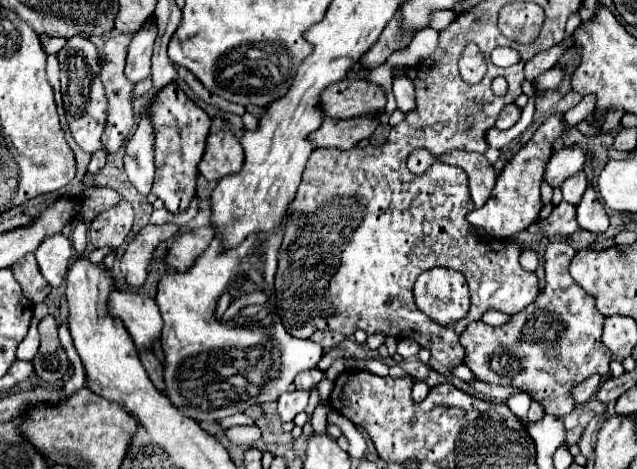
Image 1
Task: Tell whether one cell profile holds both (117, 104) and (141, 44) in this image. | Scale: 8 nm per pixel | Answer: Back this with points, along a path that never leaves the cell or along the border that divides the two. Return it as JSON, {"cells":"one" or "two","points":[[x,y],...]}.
{"cells":"two","points":[[131,35],[131,42],[128,46],[126,63],[124,66],[124,74],[128,77],[128,80],[131,80],[132,84],[135,85]]}

